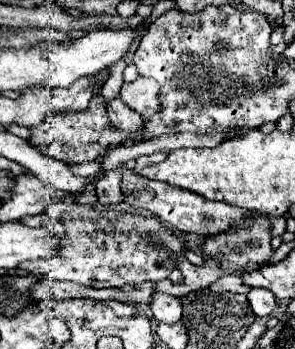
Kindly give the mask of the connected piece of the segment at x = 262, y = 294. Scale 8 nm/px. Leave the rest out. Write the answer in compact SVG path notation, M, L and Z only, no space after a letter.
M251 288L247 294L247 300L253 308L253 314L259 318L269 318L275 312L275 296L269 290L263 288Z

